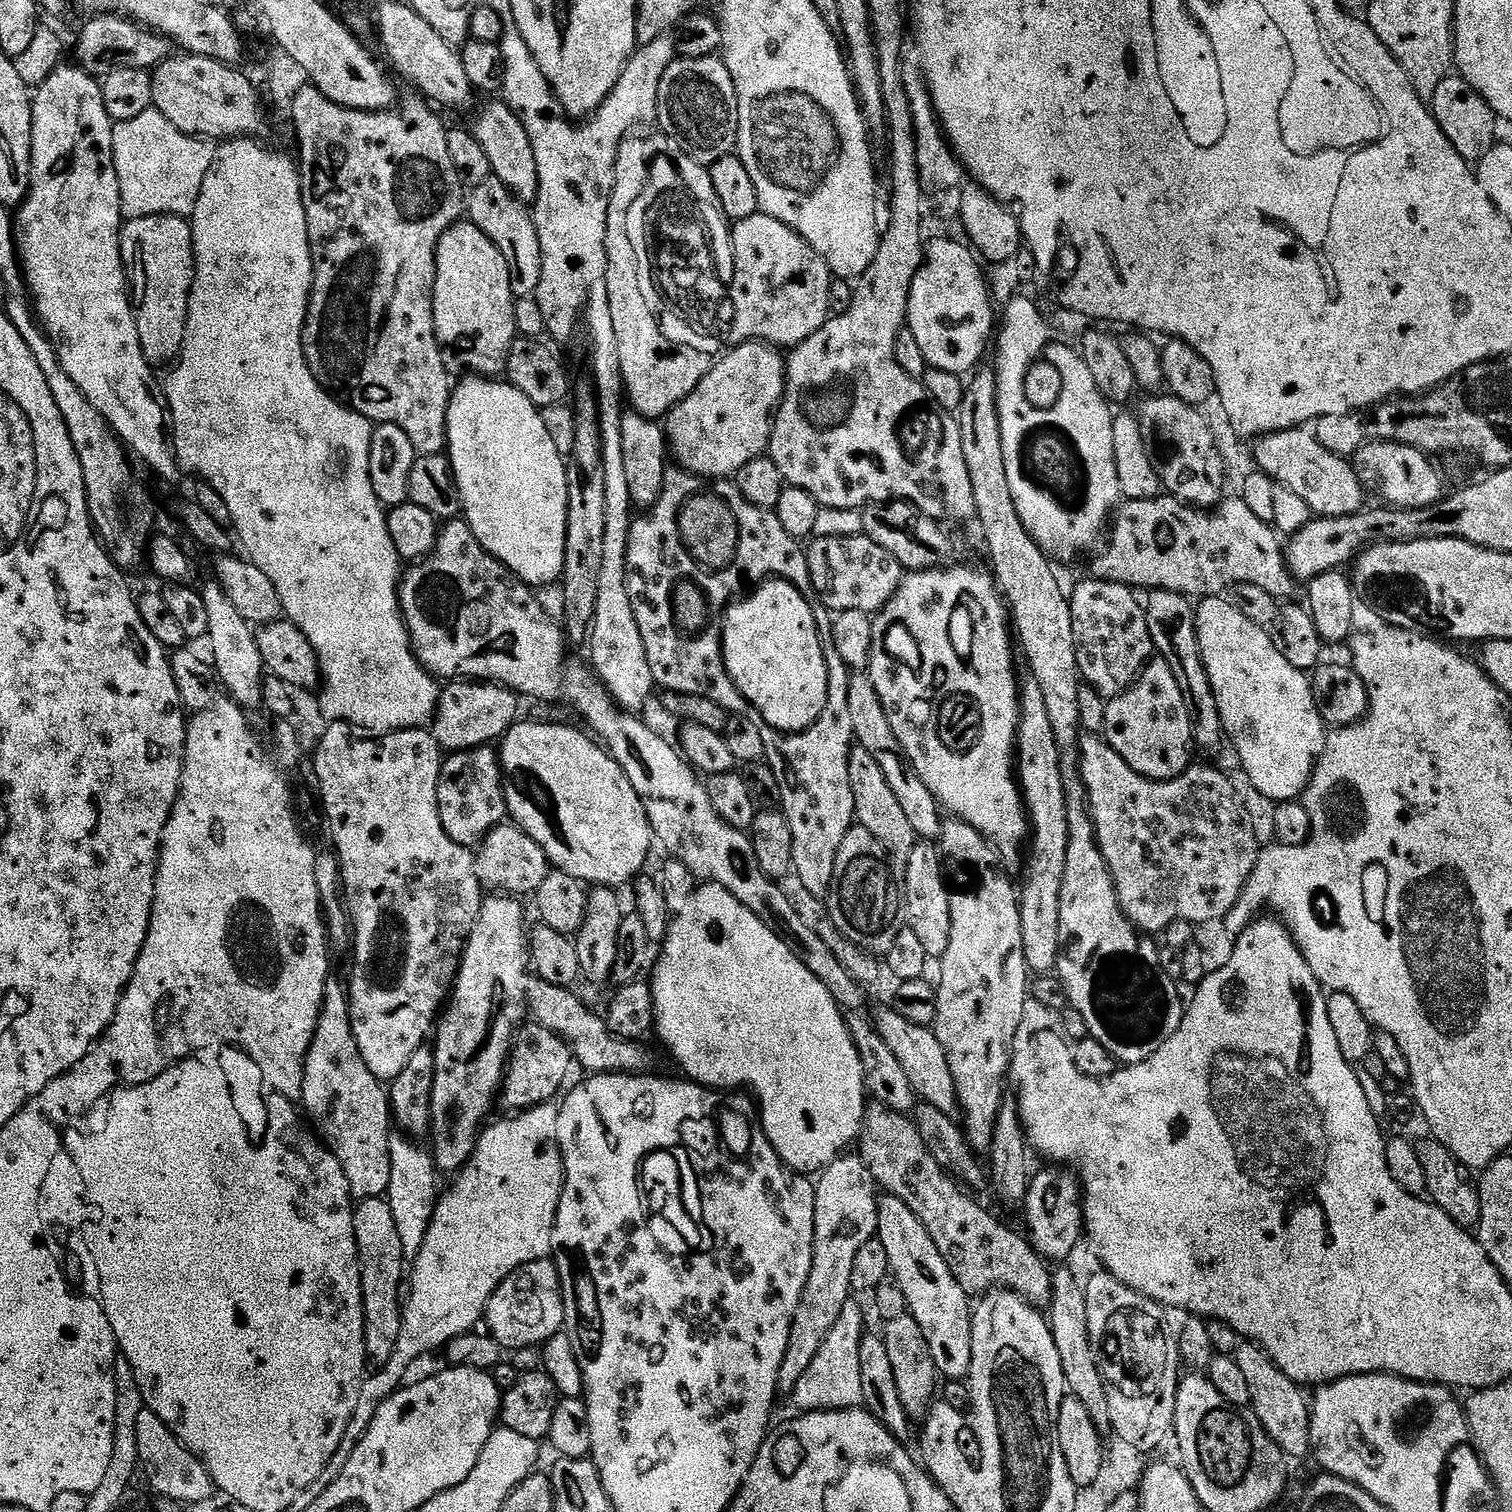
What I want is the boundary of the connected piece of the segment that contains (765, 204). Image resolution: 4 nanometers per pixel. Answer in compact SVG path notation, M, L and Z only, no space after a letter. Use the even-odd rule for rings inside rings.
M730 2L732 4L732 10L718 10L718 23L720 26L720 42L722 45L722 59L725 67L728 68L728 73L734 84L734 90L736 91L734 97L734 107L738 114L738 134L736 135L736 147L735 151L740 157L742 166L746 168L746 174L750 176L750 182L754 184L754 190L758 196L758 202L760 203L759 211L765 216L773 216L778 222L782 222L786 226L790 226L796 233L803 238L810 247L823 258L828 267L828 271L832 273L833 277L839 278L840 276L844 280L849 282L855 281L865 270L870 266L870 262L874 262L874 254L878 250L880 245L880 237L882 235L881 229L876 229L876 168L872 165L872 157L874 157L874 151L872 145L868 143L867 128L864 125L863 114L860 109L860 103L857 100L856 90L853 88L853 78L850 75L849 67L846 65L845 55L840 54L839 48L836 46L836 40L834 32L828 28L824 21L820 24L786 24L786 22L774 22L778 20L780 16L790 16L788 10L778 10L776 4L770 2L770 6L742 6L742 2Z

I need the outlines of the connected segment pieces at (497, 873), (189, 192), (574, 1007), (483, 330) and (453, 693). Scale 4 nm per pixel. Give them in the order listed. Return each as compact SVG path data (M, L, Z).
M511 822L501 823L484 836L478 844L478 850L480 853L477 851L474 856L476 883L492 894L507 894L513 898L531 897L550 871L542 849Z
M149 110L112 129L112 157L120 187L120 211L129 221L148 216L191 217L214 163L214 152L203 139L185 136L161 115Z
M539 978L526 984L526 1000L530 1005L530 1016L546 1031L559 1037L570 1049L575 1063L580 1063L588 1074L644 1074L649 1071L652 1056L640 1044L609 1032L605 1021L595 1016L567 987L550 985Z
M457 222L448 228L436 247L436 281L432 287L432 317L444 368L449 374L471 374L479 378L496 378L507 369L516 333L516 304L512 294L512 271L506 258L471 222Z
M452 682L441 691L440 701L436 704L434 719L430 724L430 735L437 745L445 753L453 754L458 752L468 752L473 748L482 748L499 741L504 733L517 723L516 716L517 693L511 688L502 688L499 684L487 682Z

